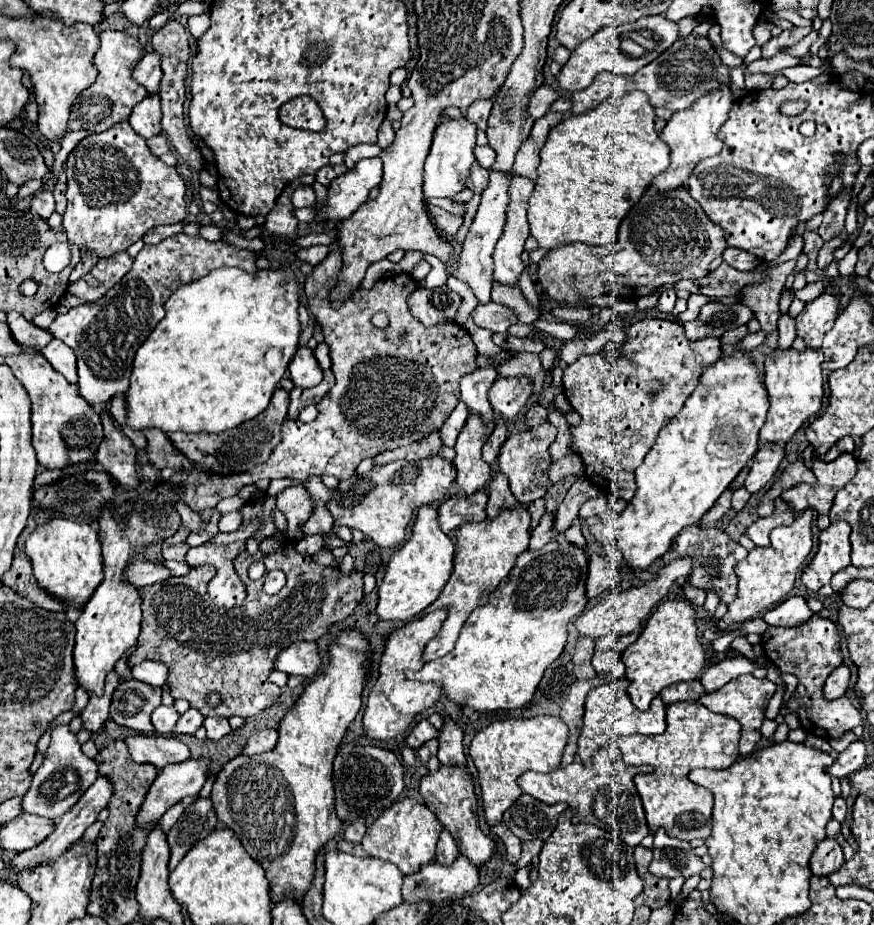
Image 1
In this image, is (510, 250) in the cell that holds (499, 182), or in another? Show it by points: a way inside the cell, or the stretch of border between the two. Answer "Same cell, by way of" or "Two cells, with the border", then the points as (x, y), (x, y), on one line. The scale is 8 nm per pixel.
Two cells, with the border (494, 281), (493, 254), (498, 239), (500, 239), (503, 233), (506, 222), (506, 209), (510, 200), (509, 188), (515, 174)

